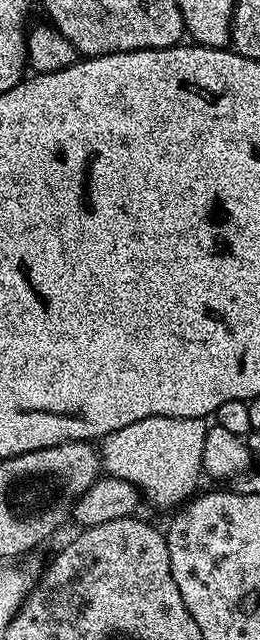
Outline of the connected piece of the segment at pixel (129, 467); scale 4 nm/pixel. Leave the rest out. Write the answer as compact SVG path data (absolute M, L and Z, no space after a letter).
M149 417L136 423L128 423L128 427L120 427L120 431L112 431L107 437L101 438L101 468L109 476L132 483L137 487L139 494L145 500L147 497L154 505L181 506L187 499L195 496L199 488L198 477L203 476L201 456L207 428L207 422L201 417Z

